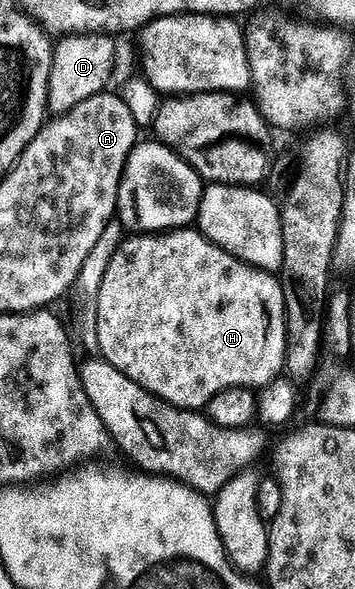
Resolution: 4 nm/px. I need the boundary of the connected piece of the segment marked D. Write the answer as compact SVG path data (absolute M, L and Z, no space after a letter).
M90 33L68 35L60 40L55 42L52 50L48 88L48 112L52 115L68 113L78 107L78 103L86 103L86 99L105 92L111 86L108 84L111 83L112 72L116 69L116 45L111 36Z

